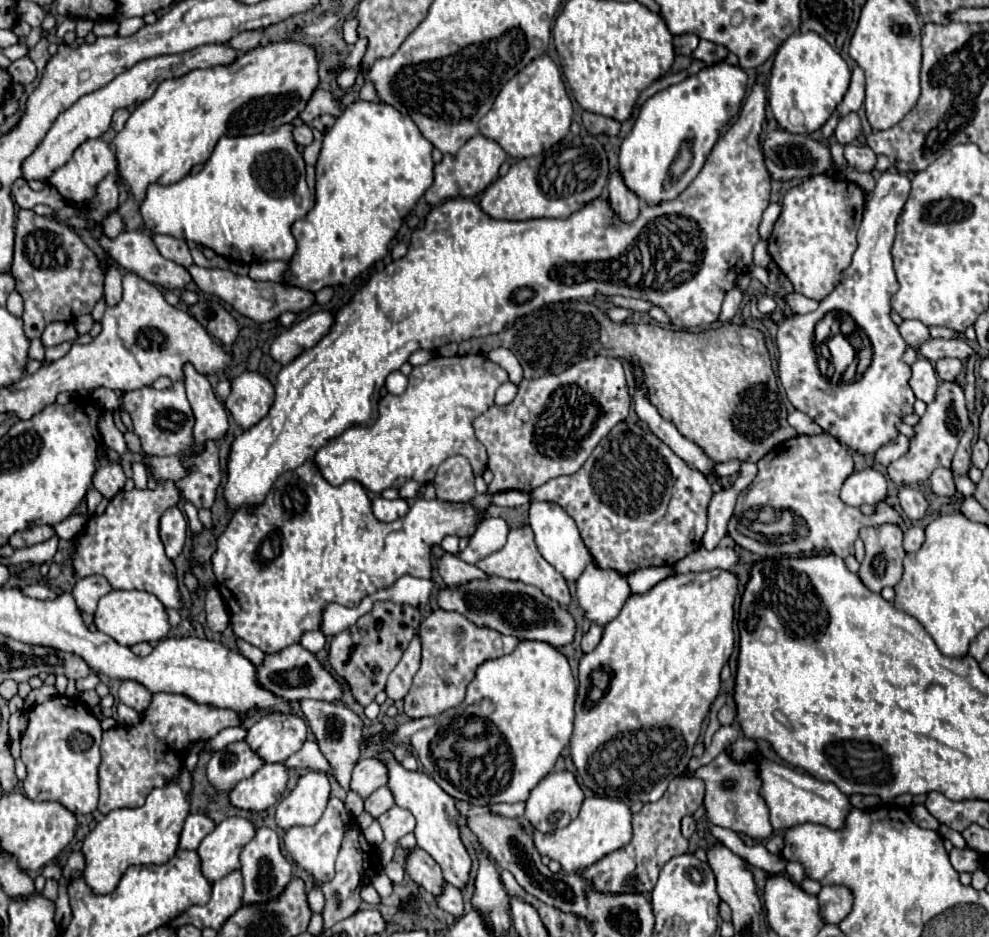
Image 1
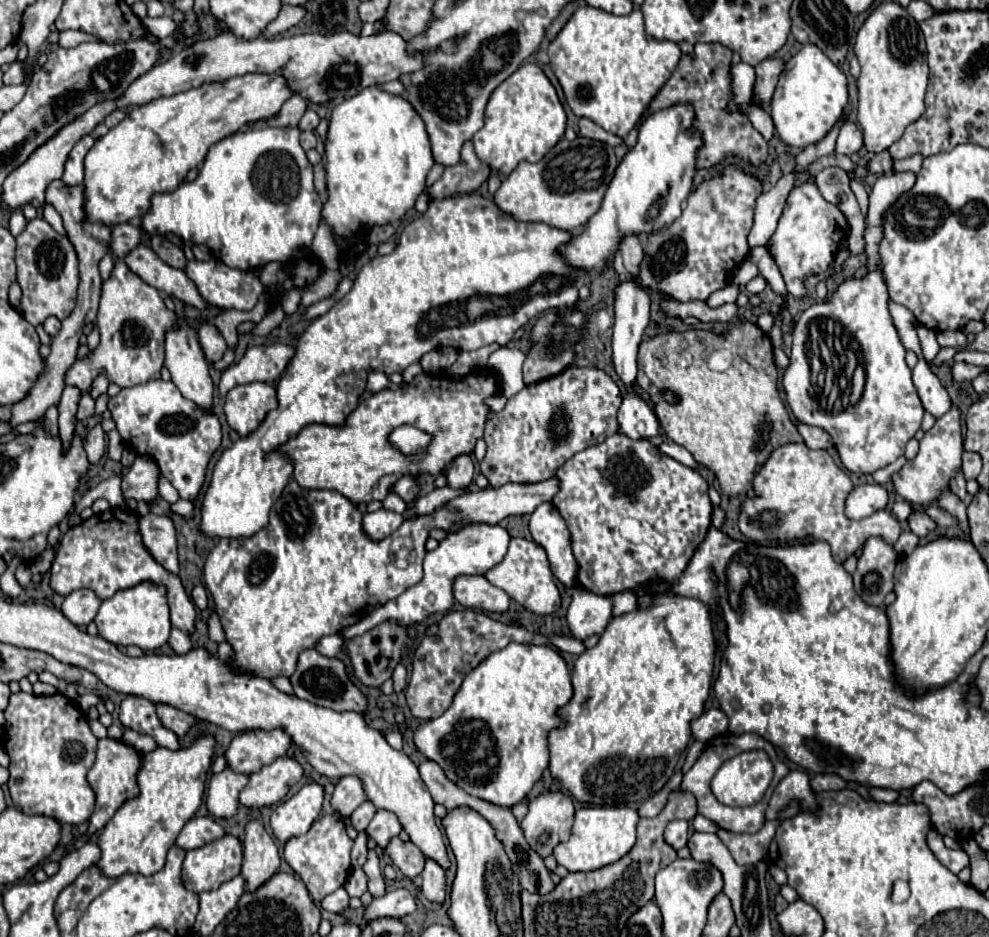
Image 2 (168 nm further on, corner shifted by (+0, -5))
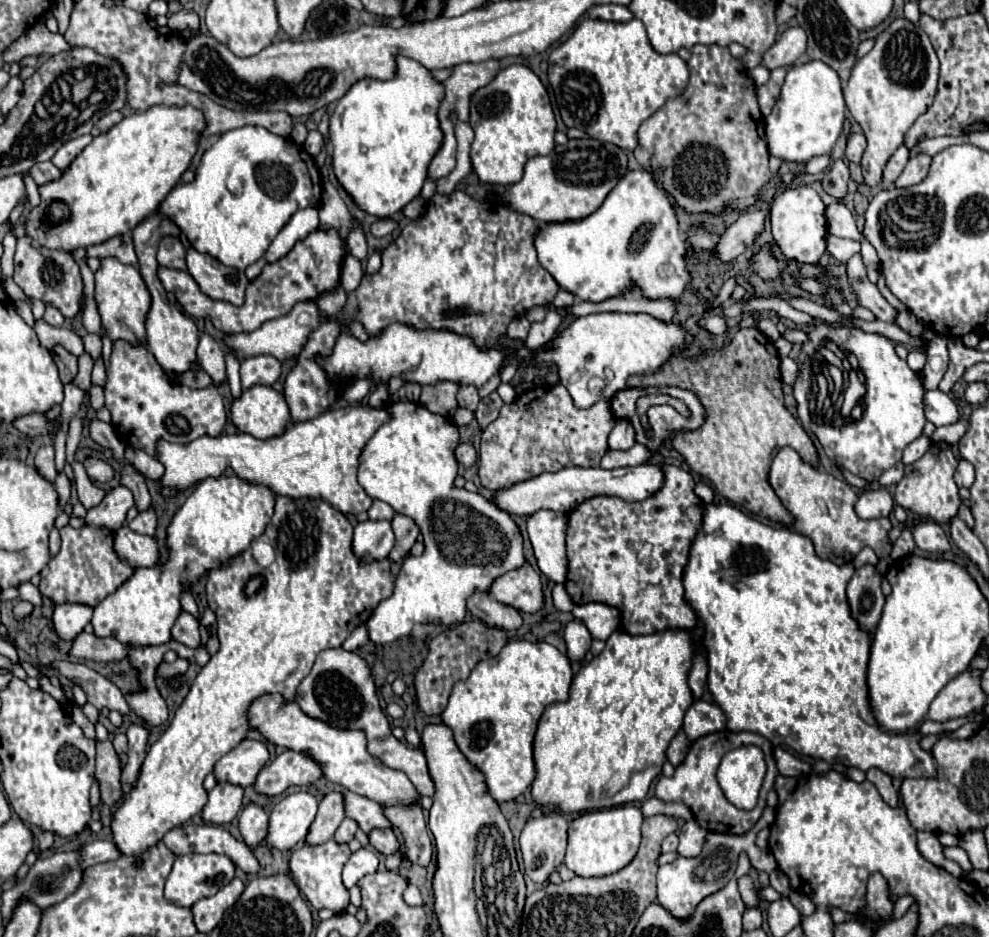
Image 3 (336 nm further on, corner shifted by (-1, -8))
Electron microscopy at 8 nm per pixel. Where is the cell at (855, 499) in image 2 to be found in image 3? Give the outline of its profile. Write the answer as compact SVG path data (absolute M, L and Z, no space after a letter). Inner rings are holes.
M884 488L882 490L868 490L858 498L856 514L864 520L882 518L892 512L892 506L894 506L894 500L888 490L884 490Z

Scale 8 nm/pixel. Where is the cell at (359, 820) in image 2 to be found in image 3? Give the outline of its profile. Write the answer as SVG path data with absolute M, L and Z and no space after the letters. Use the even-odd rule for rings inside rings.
M344 818L342 820L342 824L338 826L338 830L336 830L336 834L334 834L334 840L336 842L350 842L352 838L354 838L354 832L358 830L358 824L354 822L354 820L350 820L350 818Z

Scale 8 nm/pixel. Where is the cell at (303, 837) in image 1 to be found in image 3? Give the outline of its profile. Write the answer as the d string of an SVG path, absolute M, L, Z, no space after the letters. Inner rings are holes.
M328 840L326 844L320 846L298 846L292 856L290 856L290 872L300 888L302 896L316 908L328 908L336 914L344 912L348 906L348 890L342 884L342 866L350 858L350 848L348 844L338 844L336 840Z

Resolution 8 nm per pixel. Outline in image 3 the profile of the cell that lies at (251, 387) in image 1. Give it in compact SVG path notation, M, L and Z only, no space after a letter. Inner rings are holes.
M252 386L244 390L242 396L234 400L230 412L236 428L250 436L258 436L258 440L280 436L290 420L284 394L272 386Z

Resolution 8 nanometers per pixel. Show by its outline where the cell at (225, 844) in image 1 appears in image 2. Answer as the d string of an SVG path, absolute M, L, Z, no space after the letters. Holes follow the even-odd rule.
M223 835L209 845L187 851L183 861L185 887L201 893L217 889L241 871L243 845L235 835ZM189 879L189 881L187 881Z

